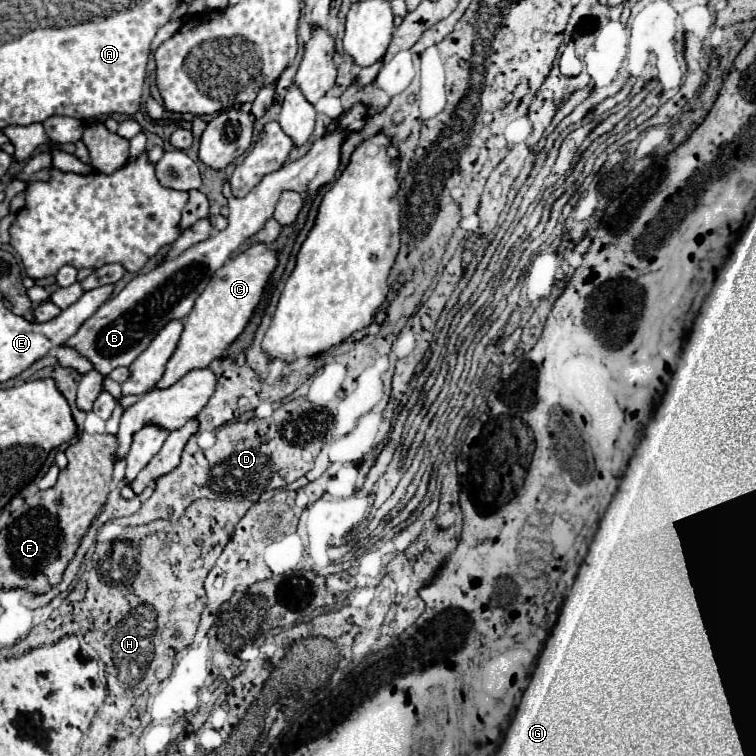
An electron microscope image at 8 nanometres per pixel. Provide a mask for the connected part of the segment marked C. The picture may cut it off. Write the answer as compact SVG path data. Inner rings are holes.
M252 243L212 275L208 287L196 299L190 315L184 319L184 331L180 343L174 355L170 357L170 363L166 365L164 377L158 381L158 387L170 387L178 379L182 379L188 371L204 369L214 359L220 359L224 355L224 351L248 325L254 309L262 299L264 287L276 267L278 267L276 249L272 249L272 245L266 243Z

